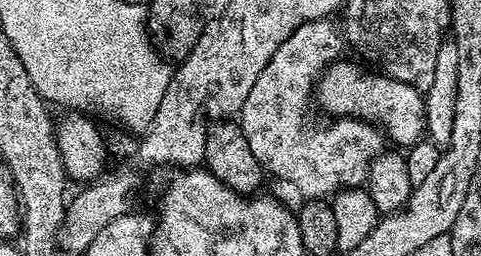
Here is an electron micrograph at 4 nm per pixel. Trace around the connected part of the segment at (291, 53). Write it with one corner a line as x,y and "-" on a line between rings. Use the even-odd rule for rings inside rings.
329,18
321,20
311,20
306,24
300,24
289,37
283,42
283,46
279,46
279,50
275,50
275,54
271,54
271,62
267,62
267,66
263,70
263,74
259,74
259,78
255,78
255,86
251,86
251,94
247,94
247,98
243,102
241,111
239,113
239,127
241,133
247,138
247,146
251,146
251,154
255,154
255,158
260,162
262,169
266,173
269,172
273,176
278,176
281,180
286,180
289,184
294,184
299,191
302,192
302,197
305,198
329,198
341,191
342,188
359,188
368,181
369,178
369,164
380,156
382,152
386,151
387,140
383,135
382,129
377,125
369,123
368,120
355,120
352,118
337,118
332,122
325,122
329,124
317,124
317,120
313,117
315,108
315,89
318,79
322,72
329,67
335,60
342,59
344,49
347,44
343,39
343,32
340,27
333,25
334,21

